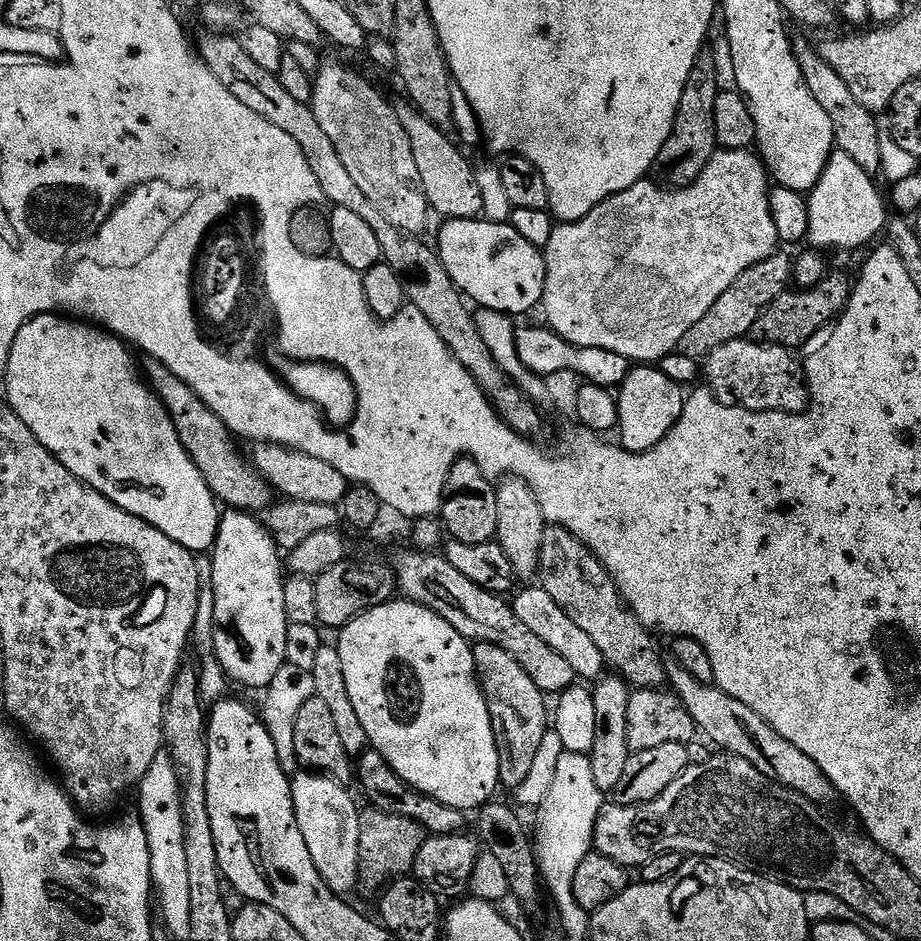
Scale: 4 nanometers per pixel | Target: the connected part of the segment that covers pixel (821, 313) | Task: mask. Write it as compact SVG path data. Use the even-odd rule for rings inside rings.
M833 271L825 276L822 282L818 282L815 288L801 288L799 290L789 290L783 292L778 298L774 298L774 302L770 302L770 306L766 306L766 310L762 310L762 318L758 318L758 322L754 322L750 333L751 339L757 344L771 346L774 348L786 348L789 350L800 350L804 343L810 341L818 330L831 325L847 309L848 299L852 297L853 281L847 280L842 273Z

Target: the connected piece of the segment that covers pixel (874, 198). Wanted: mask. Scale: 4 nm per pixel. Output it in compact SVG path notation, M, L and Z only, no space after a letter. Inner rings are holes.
M833 151L823 178L806 196L809 210L806 240L813 249L841 248L846 254L853 250L864 250L873 243L871 240L879 232L881 235L887 229L890 213L884 205L883 194L876 189L872 180L873 173L862 170L862 166L858 166L858 162L850 158L850 154Z

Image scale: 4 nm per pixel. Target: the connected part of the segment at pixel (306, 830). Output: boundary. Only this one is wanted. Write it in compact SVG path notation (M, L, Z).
M301 770L291 777L294 814L298 818L298 830L306 838L306 850L318 866L318 874L330 891L344 898L347 892L357 891L360 882L358 858L358 830L361 809L356 808L352 796L341 781L311 770Z

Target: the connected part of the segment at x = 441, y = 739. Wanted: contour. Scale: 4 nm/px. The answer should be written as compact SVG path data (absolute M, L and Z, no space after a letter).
M393 598L386 604L380 604L377 608L371 608L369 612L363 612L358 618L354 618L345 628L339 629L338 647L342 654L342 674L346 674L346 690L350 690L350 698L354 701L354 710L358 714L358 719L362 721L362 727L366 730L366 738L369 745L414 790L418 790L424 796L434 798L446 806L454 806L462 810L465 814L473 810L479 810L493 799L492 796L500 784L500 763L498 762L498 746L494 738L494 730L490 722L490 710L486 706L484 690L480 687L480 682L476 678L476 667L474 666L473 645L446 618L438 618L434 610L426 610L426 606L418 606L414 602L403 598Z

